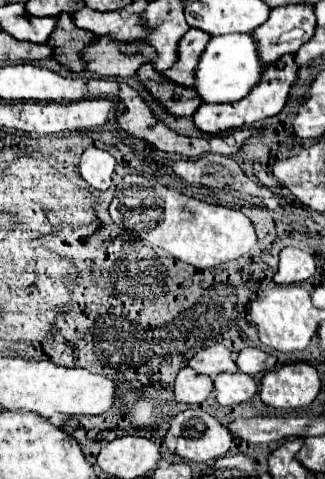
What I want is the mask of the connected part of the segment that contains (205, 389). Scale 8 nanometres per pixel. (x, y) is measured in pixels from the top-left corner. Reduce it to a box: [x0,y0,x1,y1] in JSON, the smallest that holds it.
[175,368,213,404]

